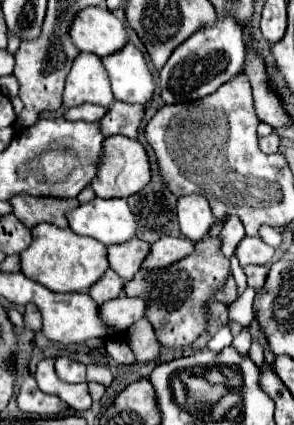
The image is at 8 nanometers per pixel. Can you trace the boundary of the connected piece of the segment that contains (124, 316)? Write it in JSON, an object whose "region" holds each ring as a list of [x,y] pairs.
{"region":[[[118,296],[100,304],[100,320],[104,320],[110,334],[126,332],[136,320],[144,316],[144,300]]]}

